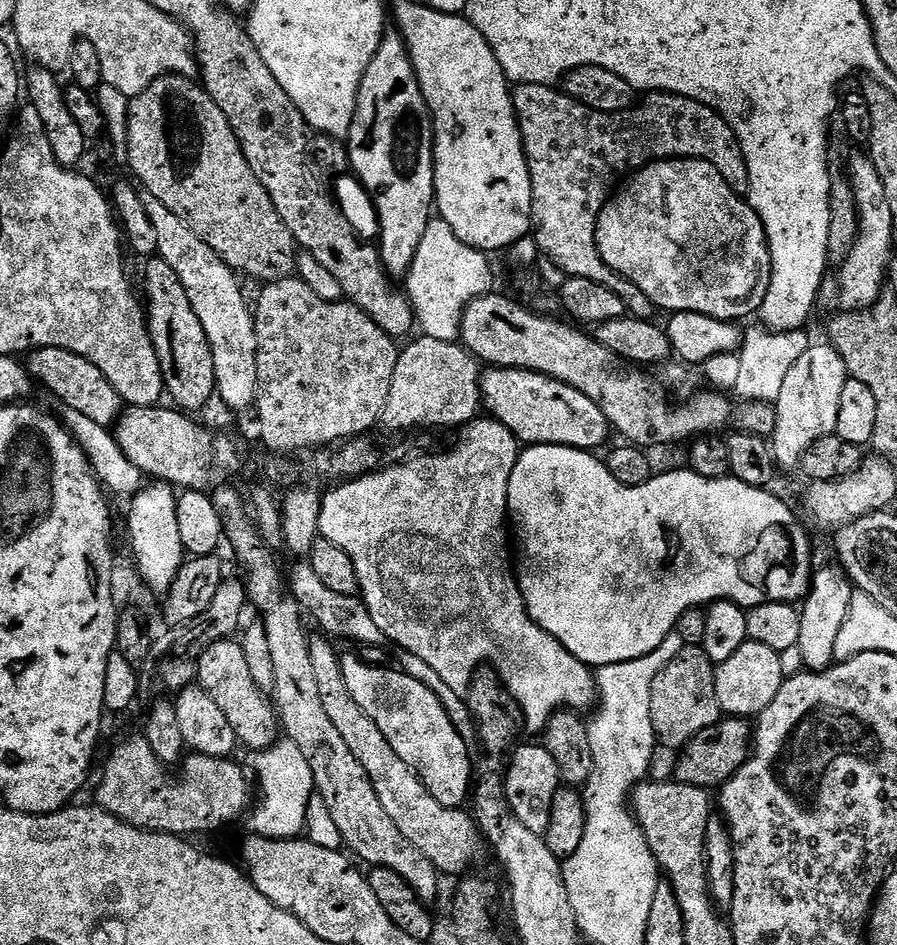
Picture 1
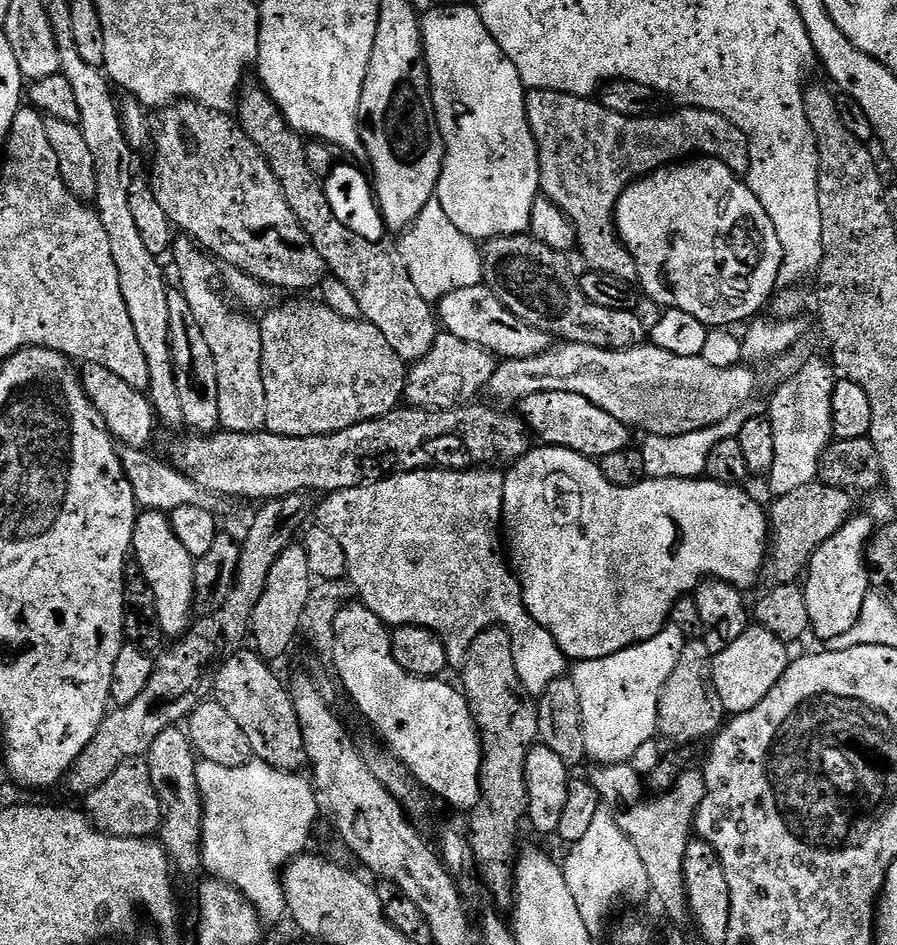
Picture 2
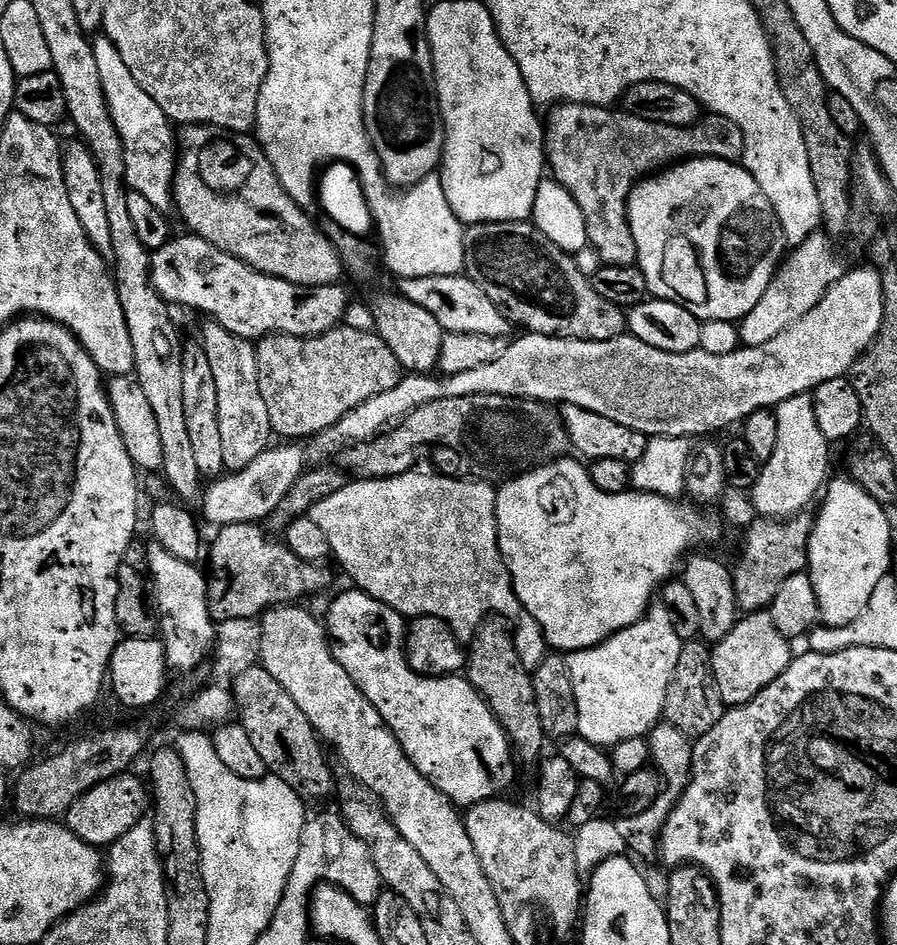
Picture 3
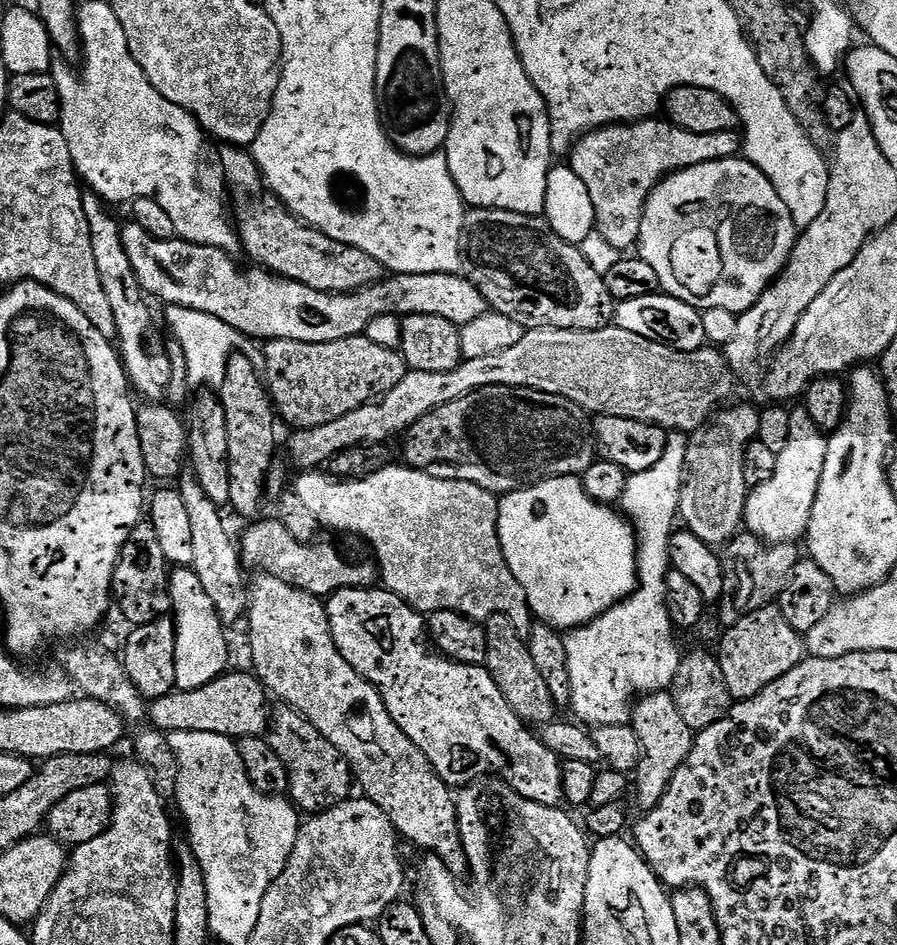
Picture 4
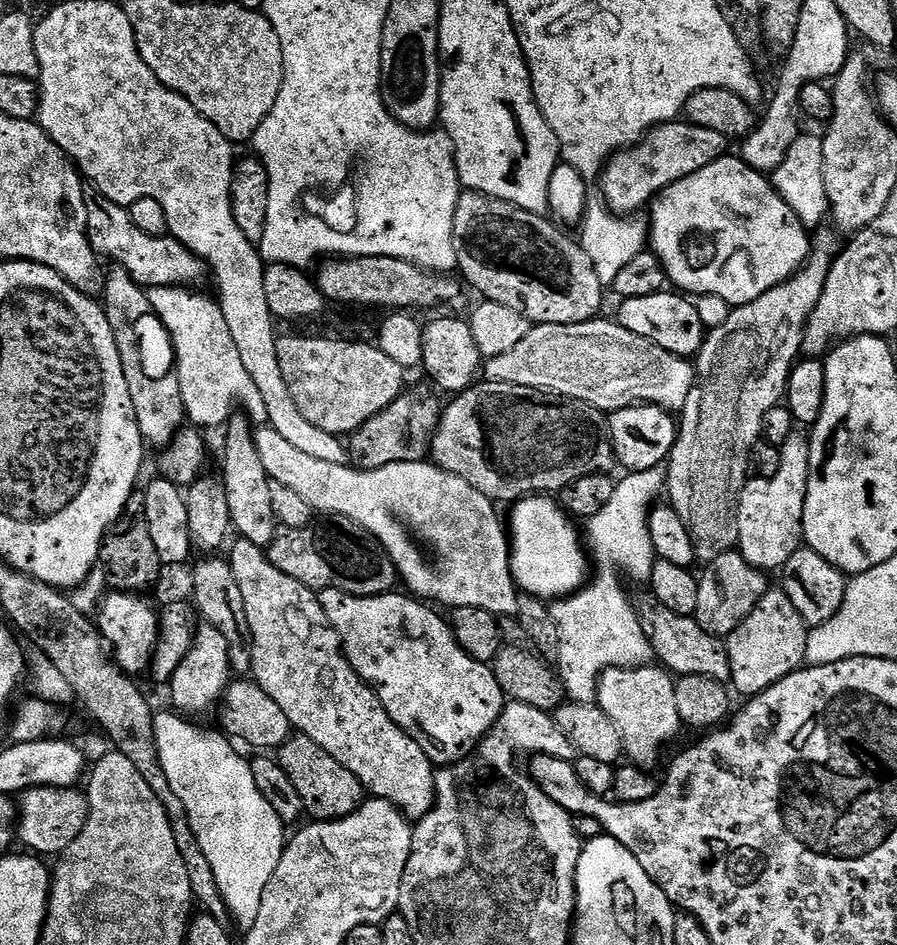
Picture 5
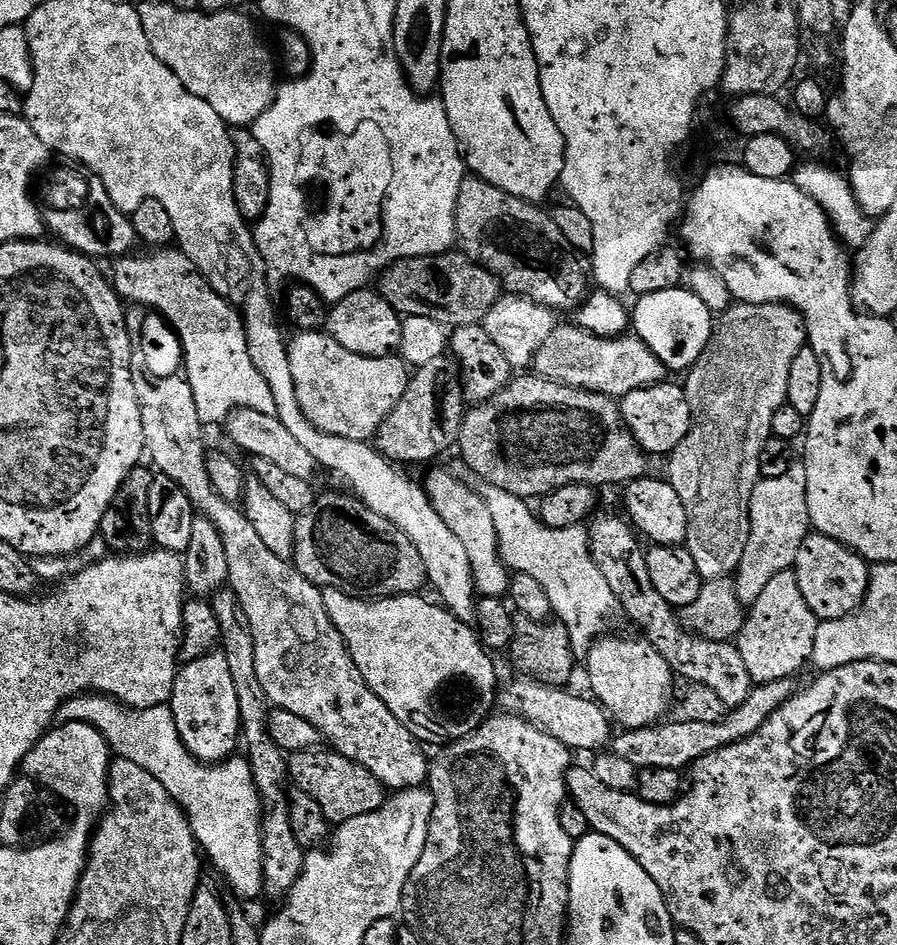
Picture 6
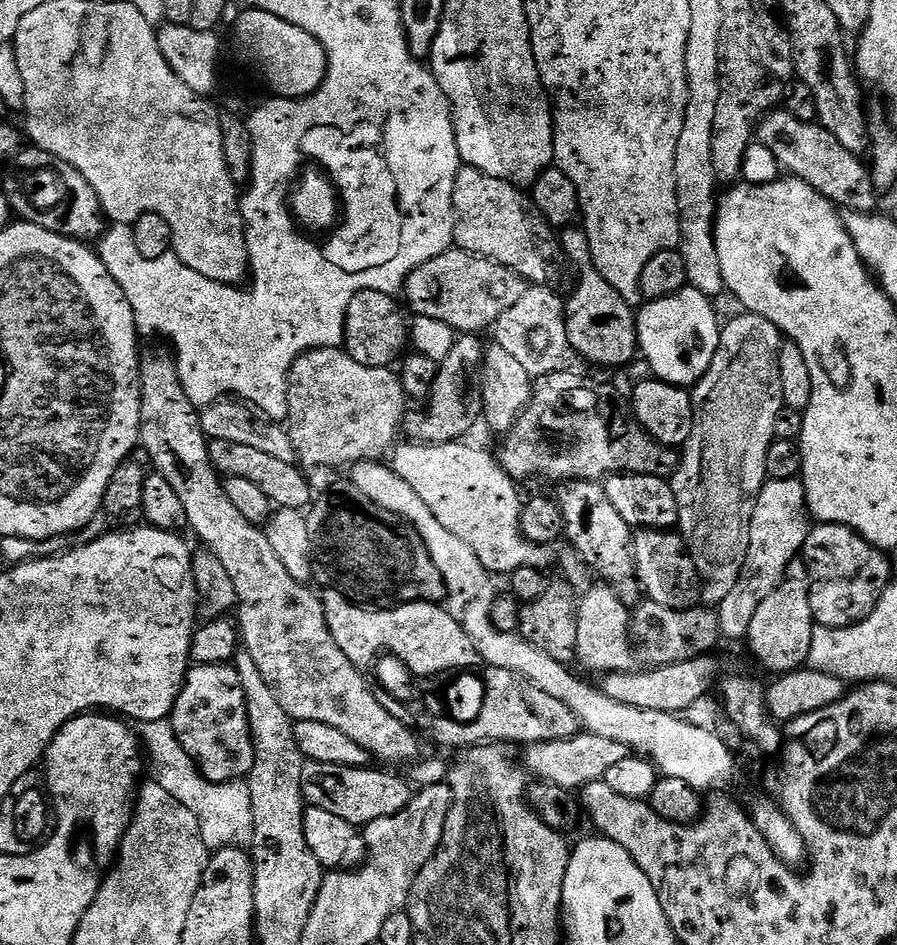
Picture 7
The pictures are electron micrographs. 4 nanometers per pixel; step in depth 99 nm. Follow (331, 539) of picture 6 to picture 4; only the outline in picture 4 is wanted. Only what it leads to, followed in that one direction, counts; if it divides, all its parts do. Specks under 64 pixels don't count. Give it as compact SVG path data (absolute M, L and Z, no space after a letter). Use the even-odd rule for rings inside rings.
M264 519L249 523L252 525L245 530L244 537L238 540L239 555L245 569L256 568L252 570L281 579L298 590L321 598L327 598L343 588L371 588L377 583L376 558L363 540L332 538L336 540L321 539L306 544L291 537L280 520Z

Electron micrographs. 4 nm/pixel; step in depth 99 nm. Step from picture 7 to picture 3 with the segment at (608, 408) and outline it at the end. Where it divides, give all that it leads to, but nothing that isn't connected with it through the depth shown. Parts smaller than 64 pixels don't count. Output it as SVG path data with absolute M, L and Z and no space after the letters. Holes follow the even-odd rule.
M474 394L466 398L442 398L438 402L430 402L414 410L414 414L407 416L385 436L379 436L365 444L355 444L354 447L340 453L338 464L353 477L361 480L385 480L404 476L407 472L419 469L421 465L433 464L436 467L433 469L453 478L507 482L516 476L533 472L535 468L552 464L555 460L565 459L573 448L564 419L560 417L559 407L545 404L542 400L510 398L498 394Z

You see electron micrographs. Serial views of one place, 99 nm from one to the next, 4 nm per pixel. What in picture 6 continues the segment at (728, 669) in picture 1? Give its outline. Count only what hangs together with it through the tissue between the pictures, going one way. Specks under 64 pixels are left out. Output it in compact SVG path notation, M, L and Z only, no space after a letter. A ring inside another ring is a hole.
M795 571L774 577L762 590L758 602L747 609L740 635L734 641L752 681L757 685L778 682L778 678L790 678L804 667L807 669L814 654L817 623L816 615L806 606L806 598L802 598Z

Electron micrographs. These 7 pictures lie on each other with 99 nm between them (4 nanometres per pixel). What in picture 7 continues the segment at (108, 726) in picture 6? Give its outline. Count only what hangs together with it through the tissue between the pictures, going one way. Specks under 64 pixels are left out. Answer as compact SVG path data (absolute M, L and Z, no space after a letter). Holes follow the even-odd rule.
M171 719L155 720L149 724L141 723L138 728L138 739L146 753L151 775L198 822L202 842L210 850L231 848L241 843L240 836L247 837L252 826L252 807L250 790L244 780L232 780L228 784L212 784L196 771L191 758L182 750L172 729Z

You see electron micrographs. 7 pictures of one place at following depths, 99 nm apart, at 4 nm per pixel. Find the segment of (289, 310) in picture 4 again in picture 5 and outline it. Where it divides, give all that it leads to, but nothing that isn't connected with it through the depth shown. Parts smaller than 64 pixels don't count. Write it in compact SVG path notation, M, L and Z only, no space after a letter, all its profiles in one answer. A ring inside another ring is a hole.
M94 186L89 187L88 192L88 224L86 223L86 231L88 241L92 243L92 248L96 251L97 256L105 261L111 262L113 265L125 268L130 274L130 278L134 278L134 282L138 282L141 288L147 290L150 288L186 288L189 290L199 289L200 283L210 276L210 269L202 258L198 258L189 250L182 242L178 242L176 237L169 234L167 236L151 236L150 234L142 234L142 230L138 230L138 226L134 226L134 218L130 218L127 207L118 202L114 202L110 198L106 198Z

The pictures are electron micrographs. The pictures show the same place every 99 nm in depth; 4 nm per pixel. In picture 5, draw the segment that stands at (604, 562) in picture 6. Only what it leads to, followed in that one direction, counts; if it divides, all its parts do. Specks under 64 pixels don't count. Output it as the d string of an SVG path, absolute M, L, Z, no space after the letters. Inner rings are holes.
M648 590L638 593L637 596L633 595L631 602L642 622L642 630L650 642L653 657L667 671L677 677L712 678L722 685L727 685L731 681L730 654L727 643L721 637L706 634L706 630L698 626L695 616L683 616L662 606L662 602L658 602L658 598Z

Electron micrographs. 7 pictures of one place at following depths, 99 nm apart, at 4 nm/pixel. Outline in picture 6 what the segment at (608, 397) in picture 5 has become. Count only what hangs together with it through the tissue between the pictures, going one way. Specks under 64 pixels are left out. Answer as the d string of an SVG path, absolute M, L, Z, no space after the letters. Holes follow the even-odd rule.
M557 326L554 334L546 338L546 346L542 346L542 350L538 350L536 355L534 372L541 379L555 384L581 388L613 398L623 398L639 388L653 388L666 380L664 363L641 342L639 336L594 336L575 326Z

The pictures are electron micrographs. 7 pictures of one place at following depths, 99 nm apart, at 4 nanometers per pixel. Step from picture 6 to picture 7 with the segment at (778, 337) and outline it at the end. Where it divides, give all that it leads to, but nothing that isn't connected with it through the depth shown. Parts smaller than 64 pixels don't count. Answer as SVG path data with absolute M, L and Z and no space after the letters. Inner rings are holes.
M739 315L721 327L714 362L710 362L710 370L706 370L704 377L691 389L692 405L696 407L694 430L682 446L680 465L670 477L680 511L678 531L692 556L702 600L708 606L719 606L730 590L734 590L738 574L742 574L746 550L750 550L750 522L754 518L754 506L762 486L769 479L766 454L776 439L774 418L785 407L778 358L786 337L778 326L774 326L774 322L764 316Z

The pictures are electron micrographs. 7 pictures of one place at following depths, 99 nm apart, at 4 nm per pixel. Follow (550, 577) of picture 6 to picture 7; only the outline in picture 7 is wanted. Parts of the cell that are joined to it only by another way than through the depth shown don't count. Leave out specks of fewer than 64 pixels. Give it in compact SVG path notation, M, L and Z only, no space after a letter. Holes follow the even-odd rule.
M468 442L402 444L391 453L392 469L414 486L418 498L434 510L434 518L438 518L450 534L458 534L458 538L478 554L478 562L482 562L489 574L510 574L519 568L548 570L553 549L532 544L520 532L522 497L516 493L517 481L506 475L493 457L491 460L486 453L471 448Z

